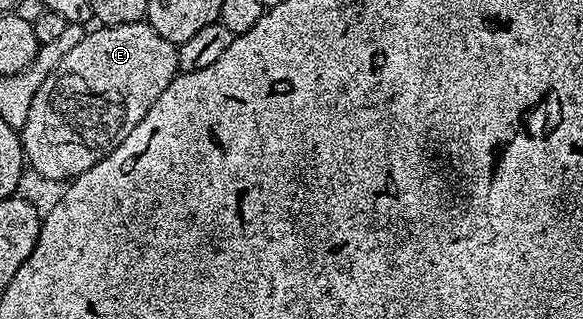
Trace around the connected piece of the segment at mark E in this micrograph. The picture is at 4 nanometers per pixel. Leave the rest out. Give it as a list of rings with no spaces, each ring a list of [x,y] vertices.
[[[148,21],[110,27],[101,25],[96,29],[98,31],[90,35],[89,32],[82,34],[79,45],[66,53],[43,85],[39,85],[31,101],[31,110],[27,112],[27,121],[19,128],[26,164],[45,179],[72,181],[106,159],[123,137],[147,117],[147,109],[159,101],[159,93],[163,93],[179,74],[176,46],[167,41],[167,37],[159,37]]]

